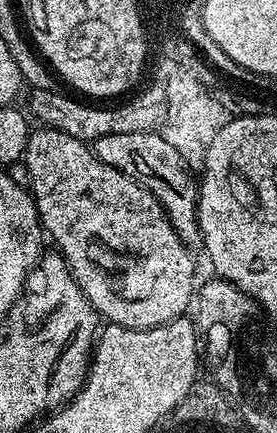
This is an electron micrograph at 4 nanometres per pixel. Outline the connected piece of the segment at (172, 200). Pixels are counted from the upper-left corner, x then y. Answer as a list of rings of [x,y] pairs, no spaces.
[[[156,131],[139,134],[105,135],[92,142],[93,154],[103,163],[123,171],[135,183],[139,183],[165,208],[169,222],[175,227],[179,239],[190,247],[201,245],[201,227],[197,222],[197,198],[199,196],[199,181],[185,165],[175,148],[167,143]]]

